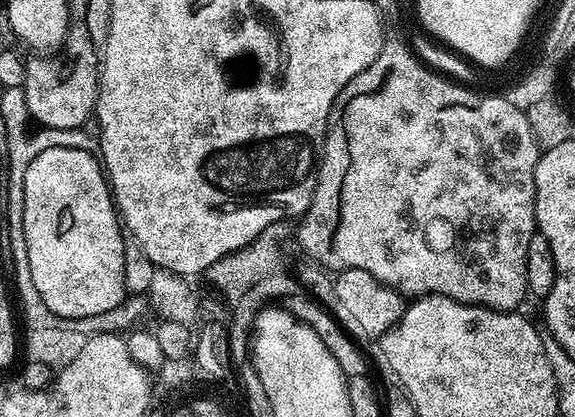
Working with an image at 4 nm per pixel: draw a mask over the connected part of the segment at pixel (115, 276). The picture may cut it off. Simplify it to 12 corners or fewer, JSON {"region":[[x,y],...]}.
{"region":[[97,155],[28,190],[31,279],[50,312],[126,298],[122,222]]}

